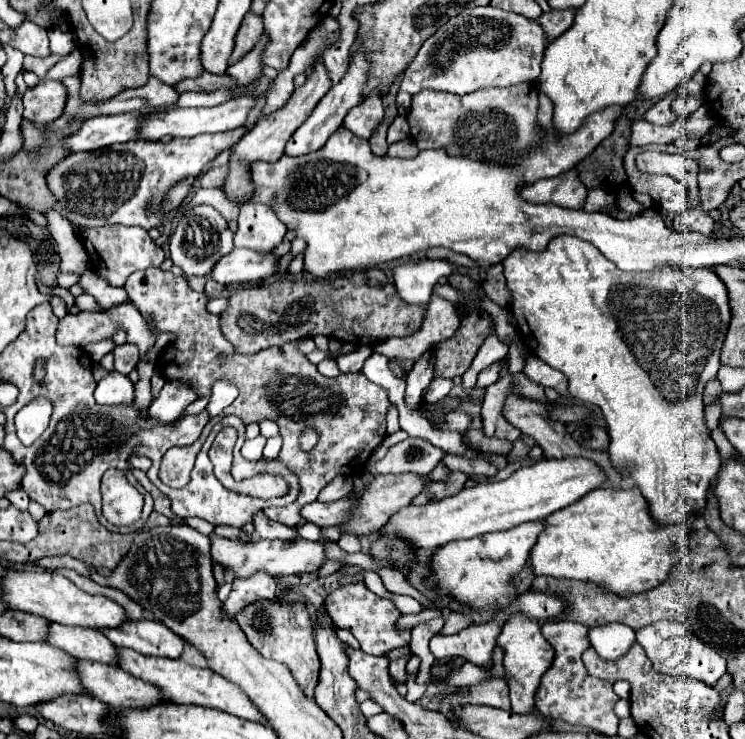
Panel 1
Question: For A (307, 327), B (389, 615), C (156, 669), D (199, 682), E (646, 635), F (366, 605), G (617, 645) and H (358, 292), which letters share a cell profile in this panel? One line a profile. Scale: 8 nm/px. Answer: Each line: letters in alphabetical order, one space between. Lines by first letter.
A H
B F
C D
E
G

